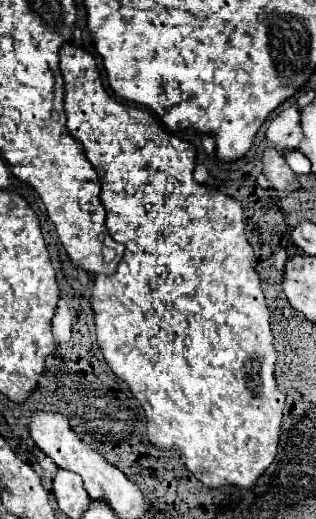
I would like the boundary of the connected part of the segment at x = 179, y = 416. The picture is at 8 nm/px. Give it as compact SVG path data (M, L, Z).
M66 45L60 51L60 67L66 83L66 99L64 99L64 109L66 109L66 127L74 139L78 139L84 145L88 161L94 165L96 173L100 175L102 191L100 199L102 205L108 213L108 231L112 233L112 239L122 243L126 247L124 257L118 265L118 271L110 277L98 275L94 279L94 297L92 297L92 311L96 319L96 335L98 335L98 345L104 353L106 363L110 369L130 387L132 395L140 401L144 413L146 413L146 427L148 427L148 441L158 447L160 451L166 449L176 449L186 461L188 471L208 489L220 489L220 487L240 487L240 489L252 489L258 477L268 469L268 465L274 461L278 453L278 441L280 441L280 423L282 423L282 413L284 413L284 403L286 395L278 389L276 385L276 349L274 349L274 335L270 329L270 309L266 305L262 287L260 287L260 277L252 267L252 247L246 241L244 235L244 219L242 219L242 207L236 199L226 197L218 191L208 191L204 185L198 185L192 177L194 171L194 147L174 133L170 133L154 113L148 109L140 107L128 107L112 99L102 83L100 75L94 63L94 57L86 53L80 47Z

